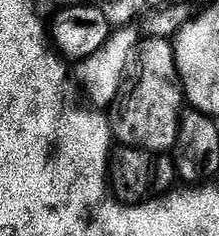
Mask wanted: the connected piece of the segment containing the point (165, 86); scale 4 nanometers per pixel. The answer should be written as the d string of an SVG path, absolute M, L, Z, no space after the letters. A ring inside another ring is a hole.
M156 37L143 40L132 71L138 76L135 77L130 92L129 87L125 92L126 103L118 101L112 107L113 138L121 146L136 147L147 153L170 151L182 131L182 107L185 108L186 105L181 79L176 69L173 44L167 39Z

